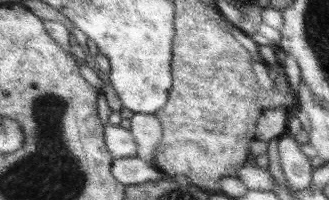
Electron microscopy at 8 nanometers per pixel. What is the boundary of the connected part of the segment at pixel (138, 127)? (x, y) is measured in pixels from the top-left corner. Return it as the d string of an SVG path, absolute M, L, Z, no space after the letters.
M134 113L131 131L139 144L139 157L151 165L158 165L158 149L164 138L165 126L157 114Z

